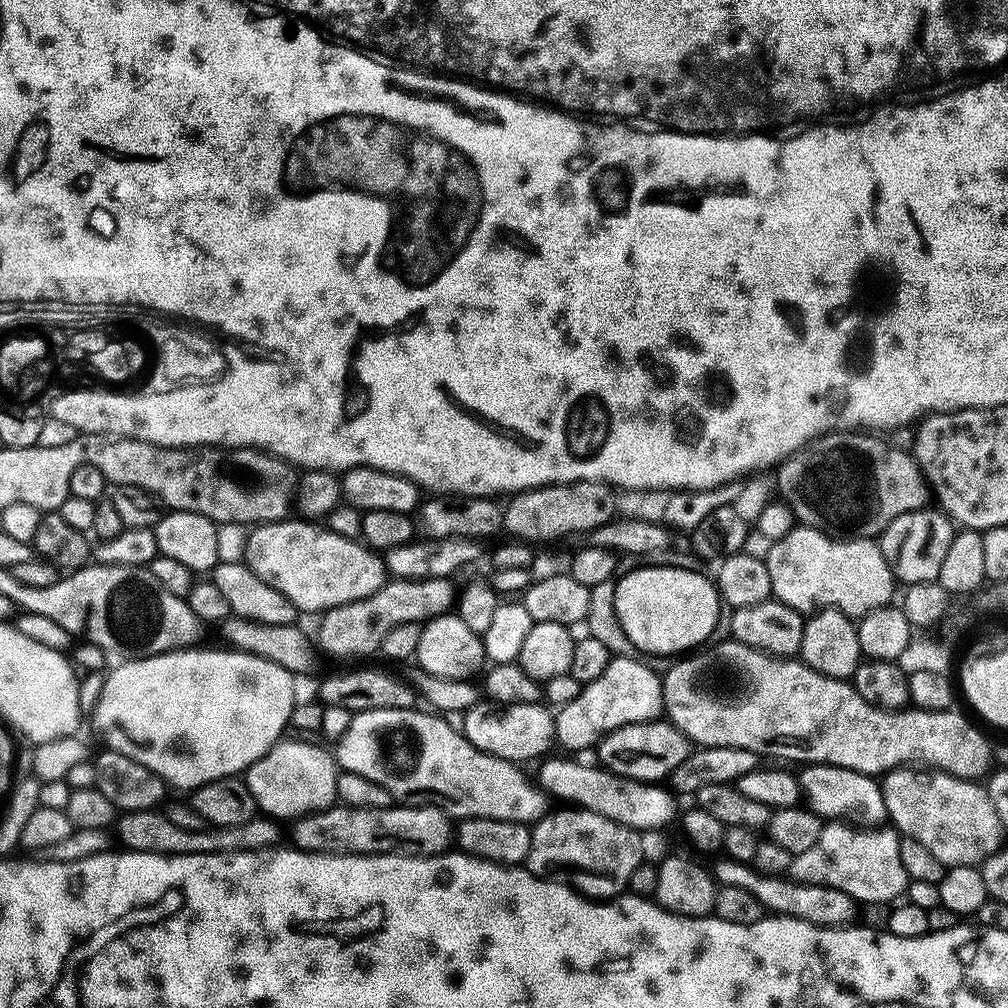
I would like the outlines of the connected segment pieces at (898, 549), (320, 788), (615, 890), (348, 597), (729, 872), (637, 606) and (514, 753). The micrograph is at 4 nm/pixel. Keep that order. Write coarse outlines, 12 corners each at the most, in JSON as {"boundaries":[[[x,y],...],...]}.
{"boundaries":[[[925,506],[878,537],[901,585],[938,580],[953,521]],[[300,738],[246,769],[257,809],[281,821],[333,807],[333,753]],[[560,806],[531,825],[528,871],[621,895],[641,833]],[[303,518],[257,524],[243,563],[299,611],[366,600],[383,559]],[[720,858],[720,886],[750,890],[769,913],[819,928],[842,928],[858,901],[830,886],[763,876]],[[636,568],[614,584],[641,653],[675,657],[715,630],[722,601],[688,568]],[[480,706],[462,731],[478,751],[521,762],[556,738],[544,706]]]}

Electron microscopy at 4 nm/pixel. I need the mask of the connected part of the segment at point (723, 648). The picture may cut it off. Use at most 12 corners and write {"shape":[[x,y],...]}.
{"shape":[[725,640],[662,676],[693,745],[873,778],[979,781],[957,710],[876,708],[848,680]]}

